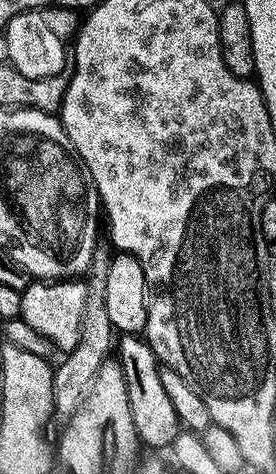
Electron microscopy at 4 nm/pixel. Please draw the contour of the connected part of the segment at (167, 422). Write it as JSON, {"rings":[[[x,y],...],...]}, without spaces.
{"rings":[[[124,335],[117,344],[117,358],[124,370],[124,380],[128,386],[128,402],[131,416],[135,421],[138,439],[147,447],[172,447],[181,433],[180,420],[175,413],[171,398],[163,389],[160,360],[153,348],[140,337]]]}

